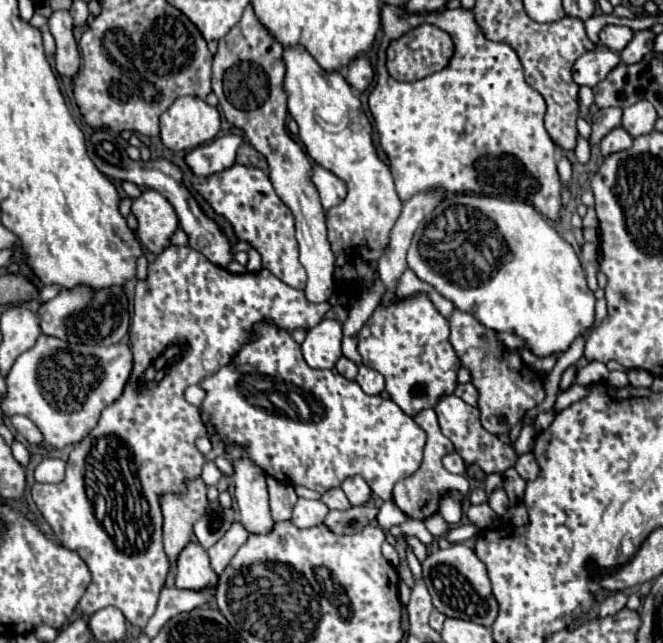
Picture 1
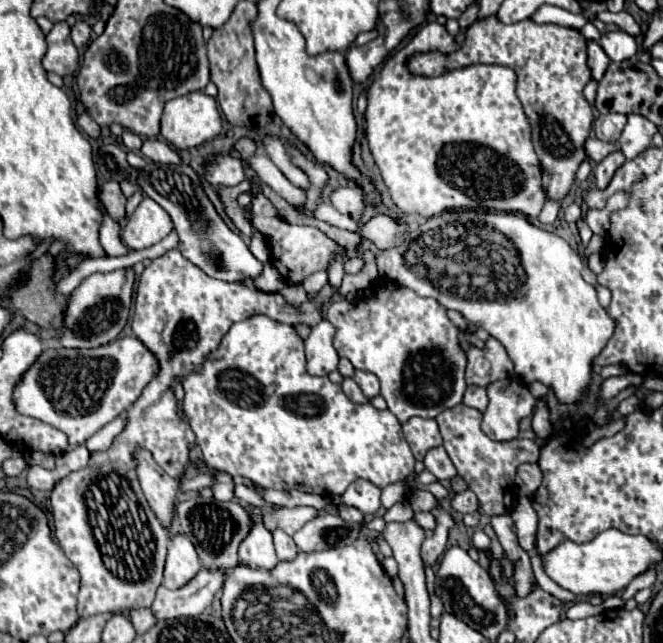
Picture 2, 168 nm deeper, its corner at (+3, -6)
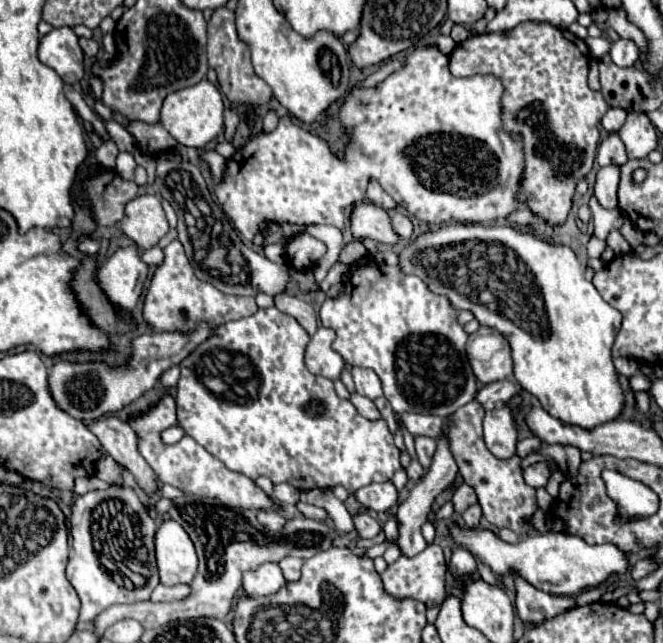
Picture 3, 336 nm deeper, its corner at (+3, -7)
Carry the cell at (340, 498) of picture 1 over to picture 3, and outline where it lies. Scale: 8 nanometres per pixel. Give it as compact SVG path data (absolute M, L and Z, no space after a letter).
M367 513L355 515L355 517L353 517L353 523L355 523L357 533L359 533L361 539L373 539L373 537L377 537L377 535L381 533L379 523L377 523L373 517L369 517Z

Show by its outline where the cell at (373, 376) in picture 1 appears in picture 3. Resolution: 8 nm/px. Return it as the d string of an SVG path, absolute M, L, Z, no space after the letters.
M351 367L351 375L353 375L355 389L357 389L359 395L363 395L367 399L377 399L377 397L383 395L381 381L379 381L375 371L363 369L363 367Z

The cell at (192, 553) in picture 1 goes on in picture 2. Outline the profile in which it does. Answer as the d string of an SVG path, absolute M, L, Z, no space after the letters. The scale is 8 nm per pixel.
M181 534L173 536L169 542L169 554L165 564L165 580L167 588L185 586L197 572L201 570L201 560L193 542Z

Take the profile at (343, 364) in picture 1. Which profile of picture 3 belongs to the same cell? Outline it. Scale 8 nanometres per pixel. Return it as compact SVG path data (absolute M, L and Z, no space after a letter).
M353 393L353 395L351 395L351 403L353 403L355 409L357 409L363 417L367 417L369 421L381 419L381 415L379 415L379 411L377 411L377 407L375 407L375 403L373 403L371 399L361 397L359 393Z

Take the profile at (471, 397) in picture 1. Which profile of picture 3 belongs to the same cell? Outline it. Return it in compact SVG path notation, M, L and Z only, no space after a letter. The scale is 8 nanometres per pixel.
M503 379L503 381L495 381L495 383L485 385L477 393L477 399L489 411L489 409L505 407L513 395L517 395L517 385L509 379Z

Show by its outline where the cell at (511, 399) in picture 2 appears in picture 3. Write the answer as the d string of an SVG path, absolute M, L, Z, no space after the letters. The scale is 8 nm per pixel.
M519 395L507 403L507 407L493 409L485 413L483 419L483 439L487 449L497 457L497 459L511 459L515 455L515 445L517 445L517 431L513 425L513 415L511 407L521 401Z

